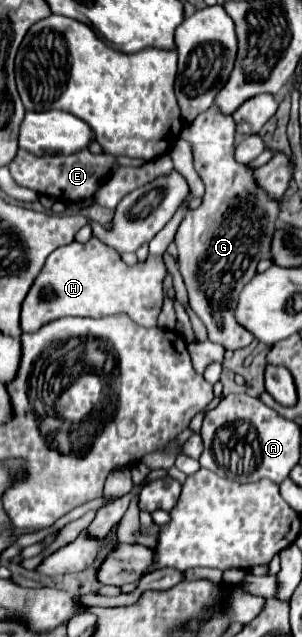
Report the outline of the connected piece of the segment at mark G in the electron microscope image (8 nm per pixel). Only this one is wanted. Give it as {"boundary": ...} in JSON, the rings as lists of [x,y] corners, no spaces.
{"boundary":[[[214,105],[206,111],[200,113],[194,123],[186,129],[182,129],[182,137],[192,143],[192,153],[194,153],[194,169],[202,177],[206,185],[206,193],[202,197],[202,205],[190,213],[186,213],[184,221],[178,227],[176,233],[176,247],[178,247],[178,265],[180,273],[184,277],[186,289],[188,289],[188,299],[192,311],[202,319],[202,323],[208,329],[208,339],[214,343],[224,345],[226,349],[240,349],[246,347],[254,335],[248,329],[242,329],[238,321],[234,321],[234,305],[238,303],[238,293],[244,289],[244,285],[256,275],[258,261],[266,255],[270,257],[270,241],[276,231],[276,221],[280,213],[280,199],[270,201],[258,185],[254,185],[254,169],[248,165],[242,165],[234,159],[234,135],[236,135],[236,125],[232,117],[226,117],[214,109]]]}

